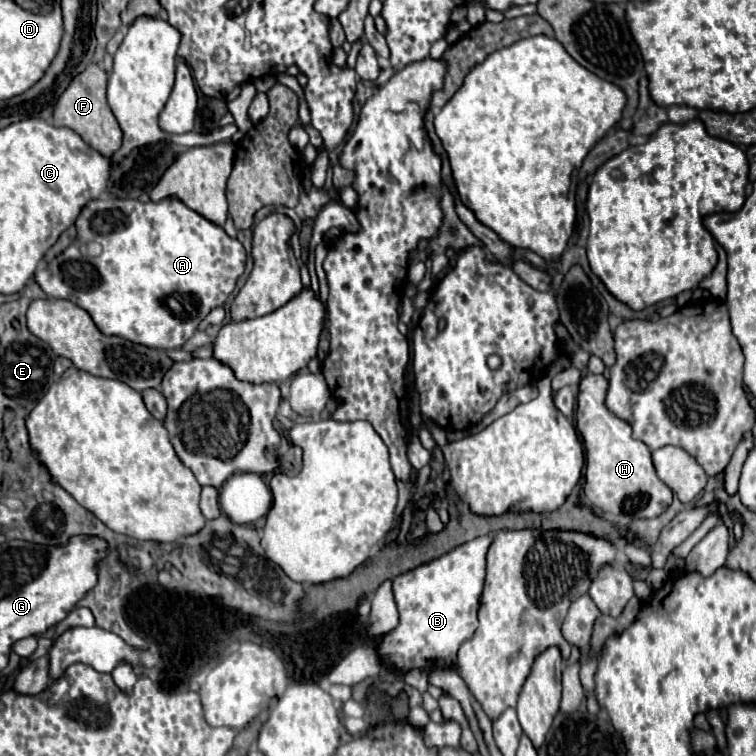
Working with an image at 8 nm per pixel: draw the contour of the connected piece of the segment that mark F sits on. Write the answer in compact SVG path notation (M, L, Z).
M91 63L65 89L65 93L57 101L53 119L55 119L55 125L57 127L63 127L65 125L65 127L73 129L75 133L79 133L81 139L85 143L89 143L95 151L99 151L103 157L113 157L113 153L121 147L121 127L119 127L115 115L111 113L111 109L107 105L105 89L107 89L107 73L99 65Z

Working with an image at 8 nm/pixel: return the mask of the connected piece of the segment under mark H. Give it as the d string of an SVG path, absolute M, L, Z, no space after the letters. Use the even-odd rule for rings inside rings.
M593 373L583 375L579 385L579 397L577 397L579 407L575 419L587 453L585 495L605 515L623 521L623 525L635 519L659 517L671 505L673 491L657 477L649 447L633 439L629 423L617 419L605 407L605 387L607 379L603 375L593 375Z

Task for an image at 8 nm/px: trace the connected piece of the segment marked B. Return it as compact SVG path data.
M491 537L467 541L449 553L423 563L393 579L393 595L399 609L399 625L383 635L377 653L383 665L399 673L411 669L431 671L457 663L457 649L477 629L477 609L485 579L485 555Z

